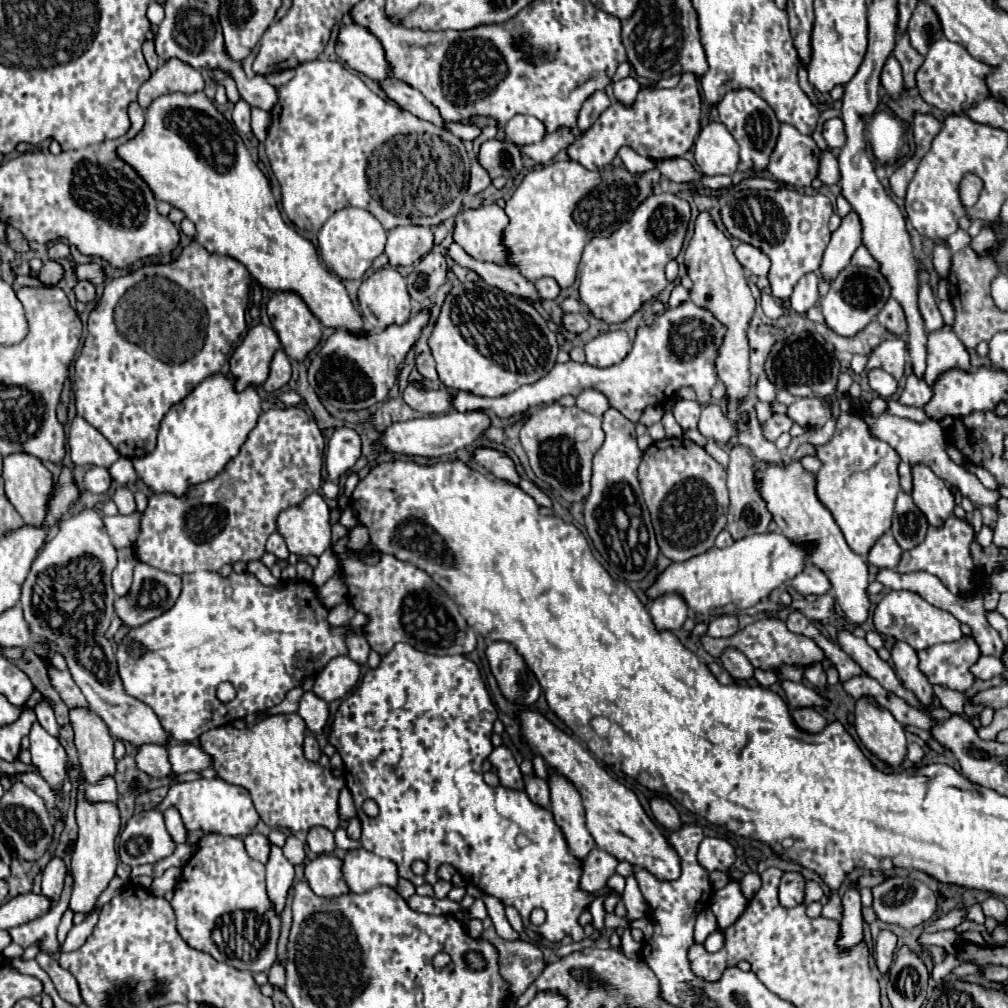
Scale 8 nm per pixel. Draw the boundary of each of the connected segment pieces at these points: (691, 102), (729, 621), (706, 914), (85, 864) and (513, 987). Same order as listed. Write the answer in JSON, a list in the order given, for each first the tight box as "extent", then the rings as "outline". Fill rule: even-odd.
[{"extent":[568,74,702,170],"outline":[[[682,74],[682,80],[674,88],[646,86],[638,92],[632,106],[614,100],[610,108],[600,114],[596,124],[568,146],[568,156],[588,170],[604,170],[610,166],[622,146],[630,146],[640,156],[652,160],[680,158],[692,148],[700,132],[700,104],[702,98],[694,74]]]},{"extent":[706,616,738,638],"outline":[[[718,616],[708,624],[706,634],[714,636],[714,638],[726,638],[732,636],[738,630],[738,618],[736,616]]]},{"extent":[694,910,718,944],"outline":[[[704,910],[700,912],[698,920],[696,920],[696,928],[694,928],[694,940],[696,944],[704,944],[704,940],[718,930],[718,922],[712,910]]]},{"extent":[70,786,120,914],"outline":[[[80,786],[78,794],[78,808],[76,808],[76,820],[78,820],[78,840],[76,848],[70,860],[70,872],[74,876],[74,890],[70,898],[70,910],[74,914],[82,912],[88,914],[98,896],[108,888],[108,882],[116,874],[116,852],[114,852],[114,840],[120,832],[120,814],[116,804],[90,804],[84,800],[84,786]]]},{"extent":[482,920,544,1000],"outline":[[[484,920],[482,938],[498,950],[500,976],[510,986],[510,998],[518,1000],[536,980],[536,976],[540,976],[540,972],[544,970],[540,948],[532,942],[502,940],[500,936],[496,936],[496,930],[490,920]]]}]

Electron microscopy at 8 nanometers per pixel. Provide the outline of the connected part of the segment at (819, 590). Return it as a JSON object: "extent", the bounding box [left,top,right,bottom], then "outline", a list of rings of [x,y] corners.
{"extent":[794,564,832,596],"outline":[[[808,564],[808,566],[794,578],[794,588],[796,588],[802,596],[808,596],[808,594],[822,596],[822,594],[828,594],[832,586],[830,586],[828,576],[826,576],[820,568]]]}

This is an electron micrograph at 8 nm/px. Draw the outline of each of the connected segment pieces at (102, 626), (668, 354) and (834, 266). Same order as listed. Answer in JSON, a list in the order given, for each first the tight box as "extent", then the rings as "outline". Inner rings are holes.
[{"extent":[20,510,168,746],"outline":[[[82,510],[60,522],[58,534],[46,542],[44,550],[34,560],[22,586],[20,606],[32,636],[64,656],[68,670],[90,708],[104,720],[116,738],[132,742],[134,746],[146,742],[165,746],[168,734],[152,708],[124,694],[116,672],[116,654],[112,642],[106,638],[106,630],[114,616],[116,594],[110,584],[114,568],[116,548],[106,534],[102,516],[94,510]]]},{"extent":[454,300,724,422],"outline":[[[686,300],[680,306],[662,312],[650,326],[638,328],[634,348],[616,366],[594,368],[590,364],[578,364],[570,360],[566,364],[556,364],[552,372],[548,372],[548,376],[544,376],[536,384],[520,386],[518,390],[498,398],[482,398],[468,392],[456,392],[454,410],[468,412],[468,408],[488,408],[488,412],[496,412],[496,416],[508,418],[516,412],[528,412],[534,406],[550,404],[550,400],[558,402],[566,394],[578,396],[586,388],[596,388],[598,392],[602,392],[610,400],[610,404],[632,422],[640,418],[644,408],[672,400],[682,386],[690,386],[696,392],[698,402],[708,404],[710,390],[718,382],[714,358],[722,336],[724,326],[710,312],[704,312],[704,308],[696,308],[696,304]]]},{"extent":[820,212,862,282],"outline":[[[850,212],[844,220],[842,226],[832,232],[832,240],[824,252],[822,264],[820,264],[820,278],[826,282],[832,282],[848,264],[854,254],[854,250],[862,244],[860,236],[860,220],[856,212]]]}]

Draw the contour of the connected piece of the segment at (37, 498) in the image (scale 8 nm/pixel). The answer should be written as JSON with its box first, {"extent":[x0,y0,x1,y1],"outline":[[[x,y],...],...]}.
{"extent":[2,452,54,526],"outline":[[[26,452],[8,454],[4,458],[2,478],[4,478],[4,484],[6,484],[6,496],[12,502],[12,506],[18,510],[18,514],[22,516],[22,520],[26,524],[34,524],[34,526],[42,524],[44,516],[46,516],[48,498],[50,498],[50,494],[54,490],[52,474],[46,470],[46,466],[36,456],[30,456]]]}

